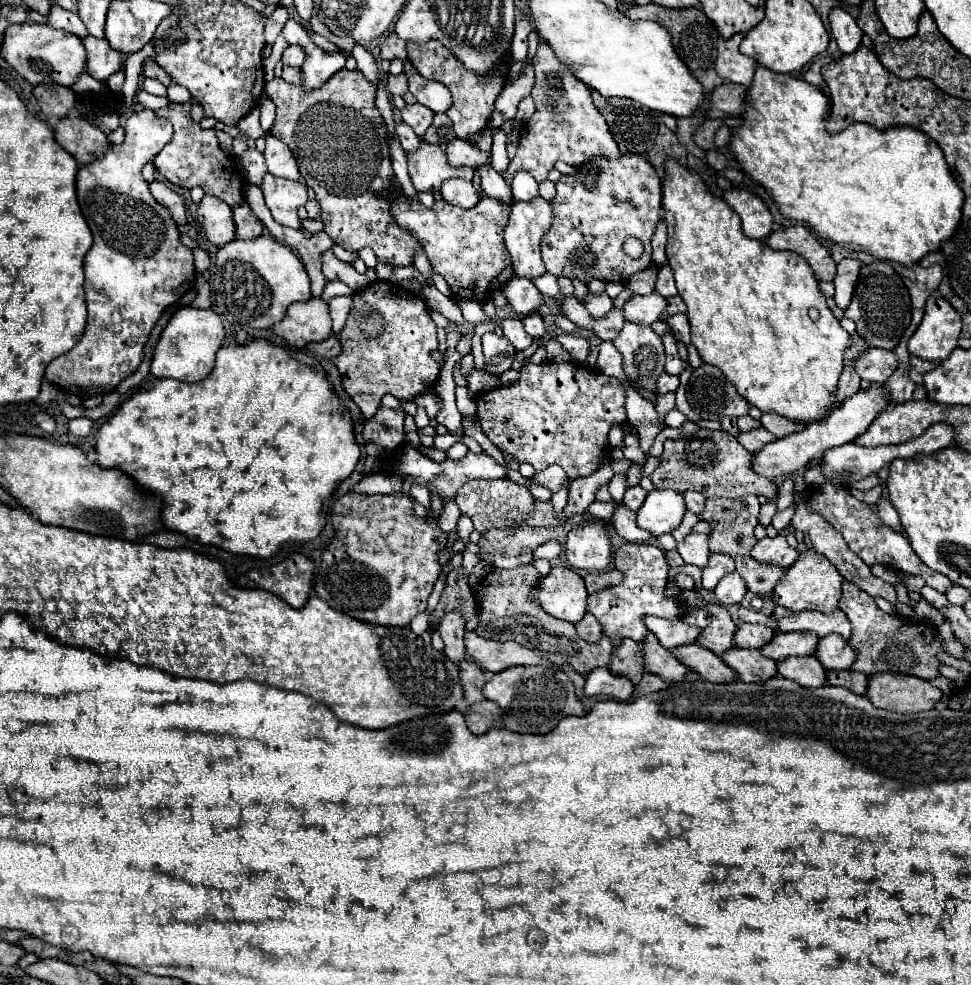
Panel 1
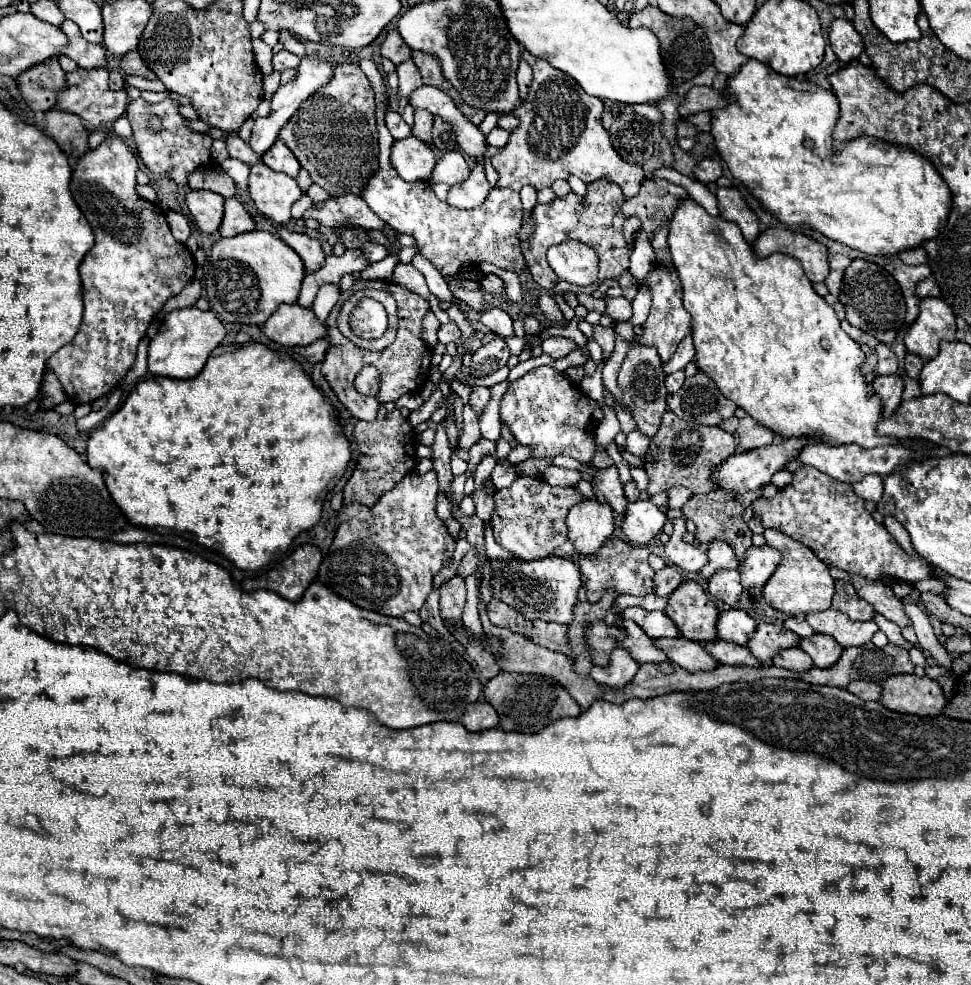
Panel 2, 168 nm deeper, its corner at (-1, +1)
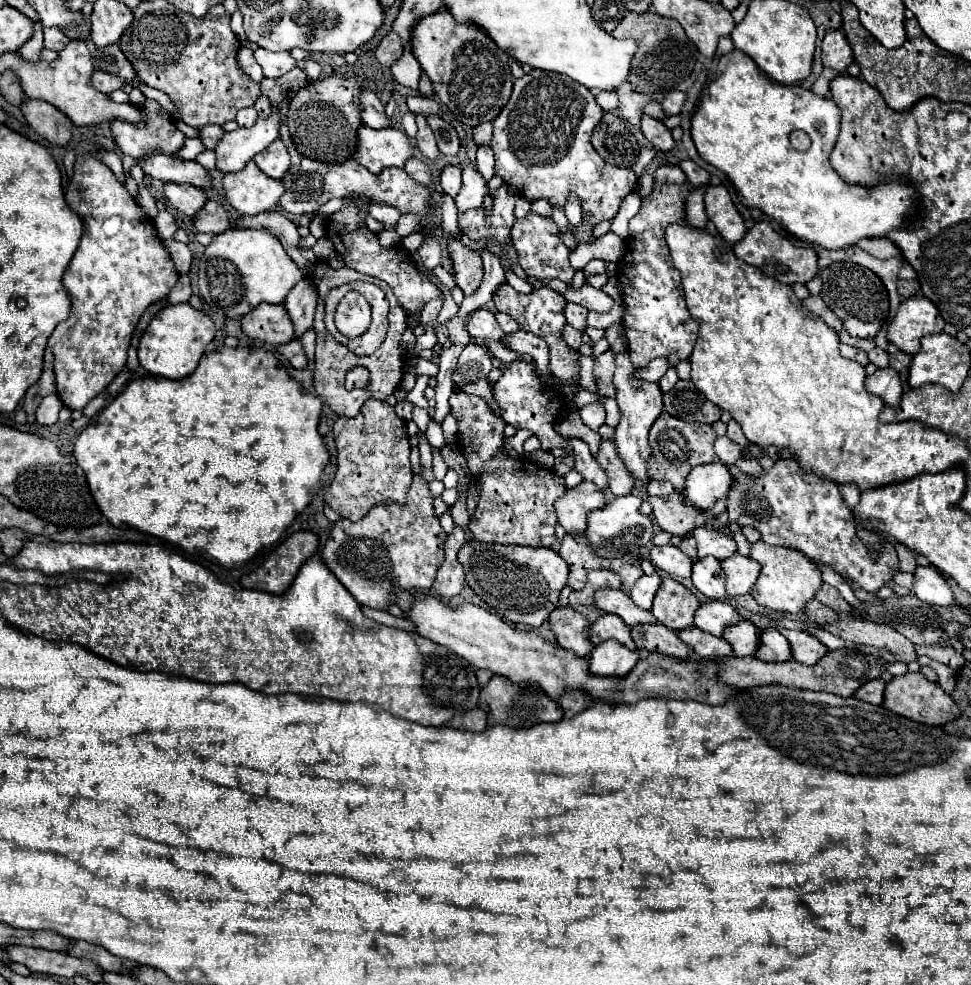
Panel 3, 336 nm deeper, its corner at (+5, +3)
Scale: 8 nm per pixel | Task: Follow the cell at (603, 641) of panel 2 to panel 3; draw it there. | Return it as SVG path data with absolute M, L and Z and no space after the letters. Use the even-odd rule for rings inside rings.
M557 606L549 614L549 626L555 632L557 644L573 650L577 656L589 656L593 644L589 642L589 620L569 606Z

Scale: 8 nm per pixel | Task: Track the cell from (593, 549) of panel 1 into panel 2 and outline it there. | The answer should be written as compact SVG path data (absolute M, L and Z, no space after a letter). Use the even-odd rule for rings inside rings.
M585 500L581 504L575 504L575 508L571 508L571 512L567 514L567 528L569 528L569 542L575 546L575 552L583 556L593 556L593 552L599 552L605 540L613 534L615 518L607 504L599 504L597 500Z

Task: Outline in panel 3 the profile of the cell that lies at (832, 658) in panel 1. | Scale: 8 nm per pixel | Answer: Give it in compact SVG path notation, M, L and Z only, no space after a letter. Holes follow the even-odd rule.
M781 628L781 634L789 640L793 658L797 662L801 662L801 664L813 666L827 652L827 648L815 636L811 636L809 632L797 632L797 630L785 630L785 628Z

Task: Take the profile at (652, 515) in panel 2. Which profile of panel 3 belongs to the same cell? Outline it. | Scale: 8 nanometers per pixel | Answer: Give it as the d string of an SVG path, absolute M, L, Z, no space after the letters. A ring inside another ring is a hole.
M629 494L629 496L615 498L607 506L587 514L585 538L597 556L621 558L627 552L637 552L641 546L647 546L647 542L653 538L653 522L649 516L639 514L639 506L641 506L641 498Z

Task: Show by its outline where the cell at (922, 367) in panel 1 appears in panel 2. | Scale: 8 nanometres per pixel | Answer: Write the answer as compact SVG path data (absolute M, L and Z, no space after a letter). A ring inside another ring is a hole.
M907 354L907 358L905 358L905 372L907 372L909 378L917 380L919 374L921 374L921 370L923 370L923 366L925 366L925 362L923 362L919 356Z

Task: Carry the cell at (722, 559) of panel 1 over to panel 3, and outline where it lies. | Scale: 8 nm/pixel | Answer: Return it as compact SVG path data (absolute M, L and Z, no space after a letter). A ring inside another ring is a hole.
M699 526L693 532L699 548L699 558L703 556L715 556L717 560L729 558L737 552L737 544L733 536L725 534L723 530L713 530L713 526Z

